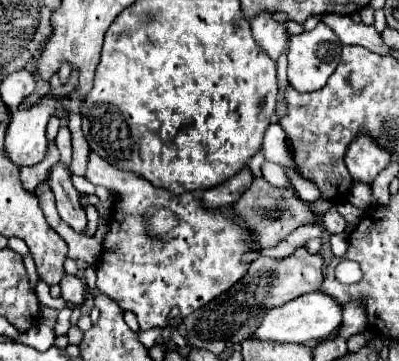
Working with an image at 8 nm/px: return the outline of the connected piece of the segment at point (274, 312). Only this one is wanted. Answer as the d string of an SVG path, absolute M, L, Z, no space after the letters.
M310 292L286 302L284 306L272 308L264 316L260 328L254 332L254 338L280 342L280 344L306 344L310 340L330 338L338 330L340 322L342 322L342 308L338 308L338 304L330 300L330 296L322 292Z

